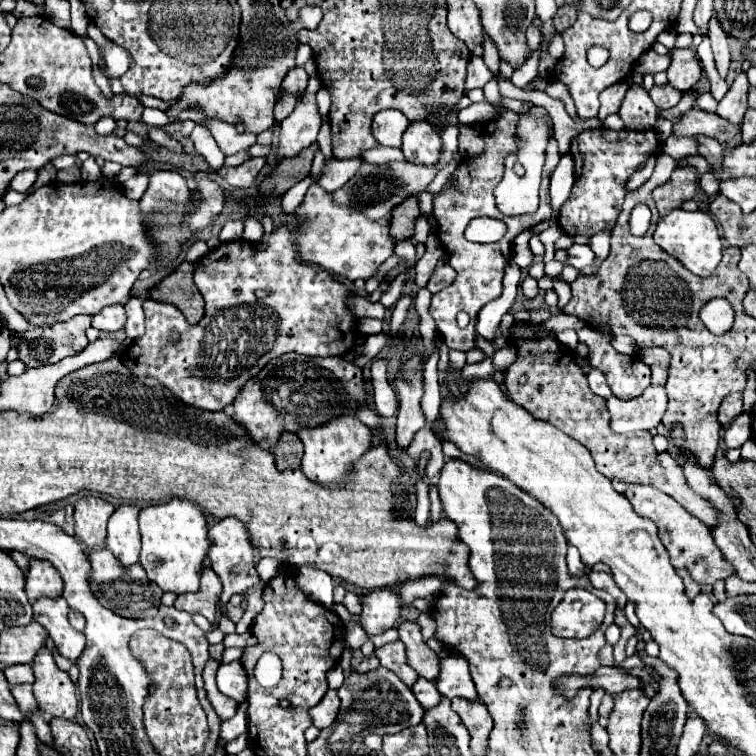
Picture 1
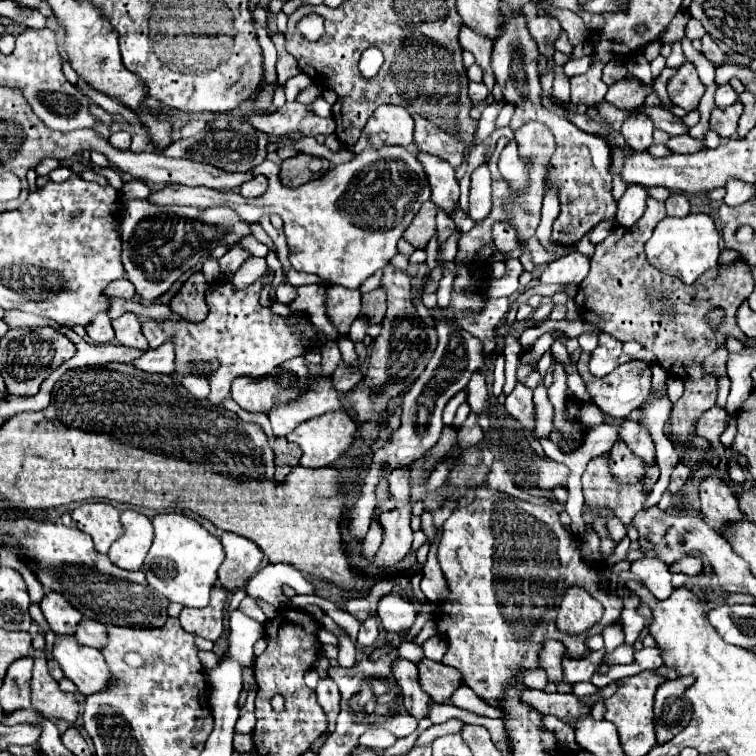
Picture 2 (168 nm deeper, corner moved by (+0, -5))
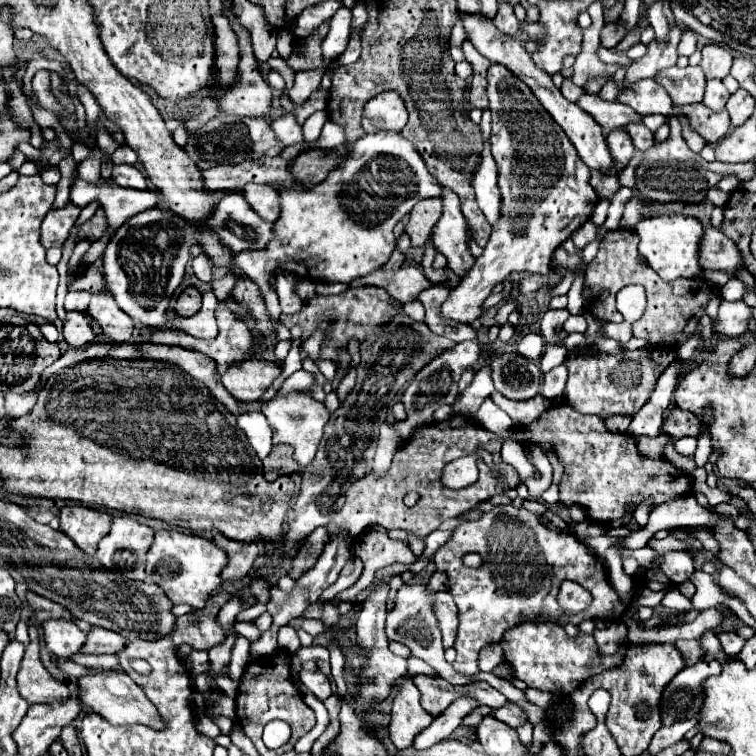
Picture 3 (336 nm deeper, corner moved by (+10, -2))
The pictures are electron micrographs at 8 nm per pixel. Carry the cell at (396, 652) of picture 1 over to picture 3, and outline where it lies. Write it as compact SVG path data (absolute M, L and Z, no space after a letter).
M402 677L402 683L396 685L392 711L390 711L390 741L398 749L410 747L414 735L428 727L432 721L432 715L422 709L420 705L420 691L412 683L412 677Z

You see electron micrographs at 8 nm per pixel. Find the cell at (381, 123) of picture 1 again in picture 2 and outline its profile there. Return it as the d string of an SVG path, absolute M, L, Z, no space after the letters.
M380 106L368 118L360 140L352 148L354 154L362 152L366 146L408 146L412 144L414 120L410 112L402 106Z

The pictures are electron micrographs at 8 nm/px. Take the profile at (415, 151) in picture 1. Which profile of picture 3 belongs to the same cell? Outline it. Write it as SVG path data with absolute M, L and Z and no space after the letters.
M442 187L440 199L444 213L432 229L432 241L434 247L448 259L448 267L452 267L462 277L470 269L470 263L474 263L474 257L466 243L468 225L460 211L460 199L458 195L454 195L454 191Z

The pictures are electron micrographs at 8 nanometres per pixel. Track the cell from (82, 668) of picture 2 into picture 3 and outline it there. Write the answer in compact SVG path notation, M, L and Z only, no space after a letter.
M90 671L78 679L78 693L80 701L88 705L92 711L98 711L104 719L114 725L132 725L132 723L146 723L150 727L162 727L162 719L158 719L156 707L150 703L142 687L138 687L128 673L120 671Z

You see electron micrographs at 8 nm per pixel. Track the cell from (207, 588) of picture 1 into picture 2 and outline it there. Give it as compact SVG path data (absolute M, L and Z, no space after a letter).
M214 588L216 594L212 598L212 604L208 604L206 608L198 610L198 608L184 608L180 614L180 624L186 632L208 638L212 642L216 642L224 630L224 590L222 588Z

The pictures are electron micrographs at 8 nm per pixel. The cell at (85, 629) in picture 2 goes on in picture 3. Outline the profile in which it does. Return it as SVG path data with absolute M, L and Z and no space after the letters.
M90 627L86 633L86 641L80 647L82 653L86 655L96 655L96 653L116 653L124 647L126 639L110 629L102 627Z

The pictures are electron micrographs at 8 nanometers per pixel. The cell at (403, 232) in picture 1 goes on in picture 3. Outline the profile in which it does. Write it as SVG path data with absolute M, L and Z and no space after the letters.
M438 197L422 199L414 205L410 213L410 221L406 223L404 229L412 241L412 247L422 247L426 243L434 223L438 221L438 215L442 215L442 203Z

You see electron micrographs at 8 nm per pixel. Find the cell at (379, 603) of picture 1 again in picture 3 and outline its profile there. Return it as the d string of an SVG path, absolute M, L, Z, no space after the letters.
M402 585L396 593L396 605L392 607L392 611L388 611L388 617L386 617L386 635L388 635L388 639L408 645L412 655L424 659L430 667L434 667L442 677L446 677L454 685L466 685L470 681L484 681L482 675L472 675L472 677L458 675L452 669L452 665L444 659L440 629L438 629L436 617L432 613L432 599L434 599L434 595L426 595L424 585Z

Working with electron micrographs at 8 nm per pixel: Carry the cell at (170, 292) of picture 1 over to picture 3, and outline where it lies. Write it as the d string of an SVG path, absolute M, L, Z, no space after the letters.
M186 287L176 299L176 313L180 317L190 317L200 311L200 291L196 287Z

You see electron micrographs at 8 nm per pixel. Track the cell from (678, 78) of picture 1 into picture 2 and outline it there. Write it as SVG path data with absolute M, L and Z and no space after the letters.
M684 62L676 76L668 80L668 96L670 100L684 108L686 112L696 110L700 104L700 98L704 96L706 86L700 82L696 68L690 62Z

